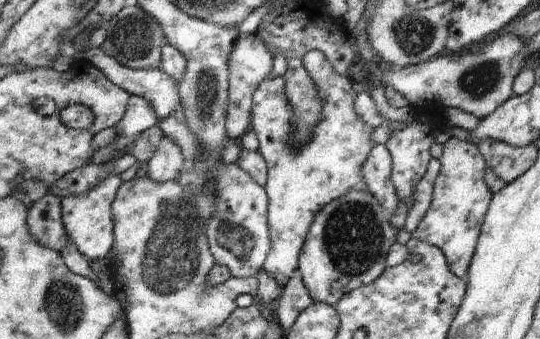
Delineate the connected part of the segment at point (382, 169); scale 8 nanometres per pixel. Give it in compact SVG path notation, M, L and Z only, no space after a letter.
M377 144L370 150L362 167L368 190L388 214L394 213L399 201L391 180L391 165L391 154L385 144Z

